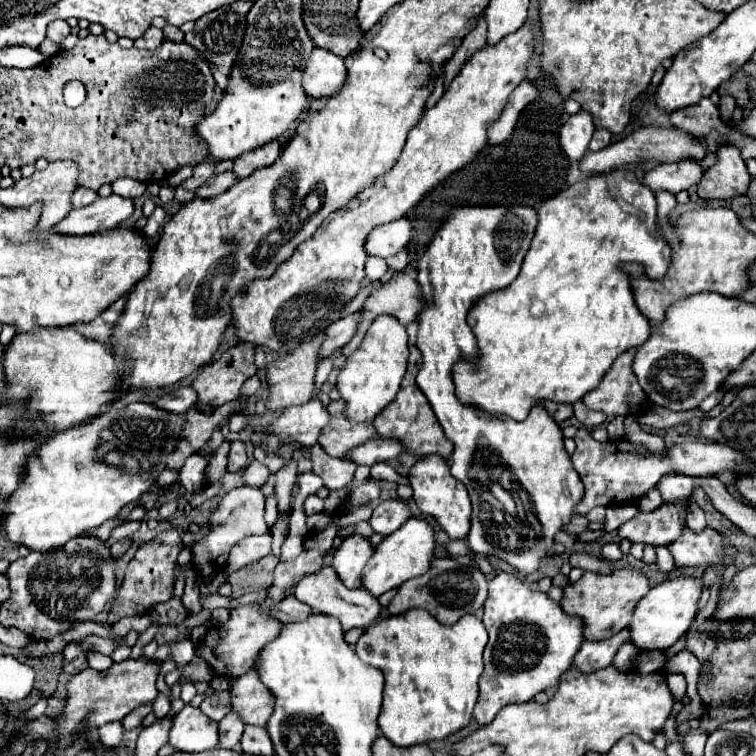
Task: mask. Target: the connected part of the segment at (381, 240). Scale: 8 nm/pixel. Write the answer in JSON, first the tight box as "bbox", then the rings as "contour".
{"bbox":[365,219,411,257],"contour":[[[397,219],[373,227],[365,239],[365,249],[375,257],[391,257],[407,247],[411,239],[411,223],[407,219]]]}

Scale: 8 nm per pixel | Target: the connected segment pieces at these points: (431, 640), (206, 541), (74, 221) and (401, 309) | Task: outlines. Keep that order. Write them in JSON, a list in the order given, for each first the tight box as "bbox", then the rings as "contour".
[{"bbox":[355,609,487,747],"contour":[[[409,609],[401,615],[391,615],[365,627],[361,639],[355,645],[355,653],[367,665],[383,671],[385,689],[383,705],[379,713],[381,733],[399,747],[445,739],[447,735],[463,729],[471,721],[471,713],[479,695],[479,677],[483,673],[483,649],[487,645],[485,625],[475,617],[461,617],[455,625],[441,625],[435,617],[423,609]]]},{"bbox":[191,487,267,579],"contour":[[[237,487],[237,489],[229,491],[227,495],[223,495],[217,509],[209,515],[211,531],[203,539],[199,539],[191,545],[193,567],[197,569],[197,573],[203,579],[209,579],[211,575],[215,575],[217,571],[221,571],[225,567],[231,545],[235,545],[235,541],[241,541],[243,537],[249,537],[249,535],[267,533],[267,525],[265,525],[263,515],[265,515],[265,497],[263,497],[261,489]]]},{"bbox":[53,195,133,235],"contour":[[[111,195],[97,199],[95,203],[69,211],[63,221],[59,221],[53,231],[59,235],[93,235],[113,229],[119,221],[133,215],[133,201]]]},{"bbox":[343,273,423,357],"contour":[[[407,273],[393,275],[389,279],[381,281],[381,287],[377,287],[363,305],[363,319],[351,337],[351,341],[343,347],[343,355],[349,357],[363,341],[365,331],[379,315],[393,315],[401,325],[409,325],[411,321],[417,321],[419,309],[423,309],[423,299],[419,293],[419,285],[415,279],[411,279]]]}]

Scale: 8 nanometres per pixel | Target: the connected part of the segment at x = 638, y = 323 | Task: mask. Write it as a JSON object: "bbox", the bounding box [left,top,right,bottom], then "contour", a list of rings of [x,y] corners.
{"bbox":[453,169,671,421],"contour":[[[617,169],[605,175],[591,175],[547,199],[539,211],[537,233],[519,277],[505,289],[477,299],[467,315],[479,353],[473,361],[459,359],[455,363],[453,383],[457,399],[467,407],[523,421],[539,401],[575,403],[595,389],[615,357],[641,345],[651,333],[649,321],[633,303],[629,277],[621,271],[621,265],[641,263],[649,279],[665,275],[671,261],[671,245],[657,237],[659,229],[655,223],[655,195],[637,181],[633,171]]]}

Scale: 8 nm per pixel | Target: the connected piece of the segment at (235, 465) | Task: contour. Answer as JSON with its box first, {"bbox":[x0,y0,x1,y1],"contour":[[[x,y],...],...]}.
{"bbox":[227,441,247,471],"contour":[[[233,441],[229,455],[227,455],[227,469],[229,471],[239,471],[247,465],[247,453],[245,453],[245,443],[243,441]]]}

